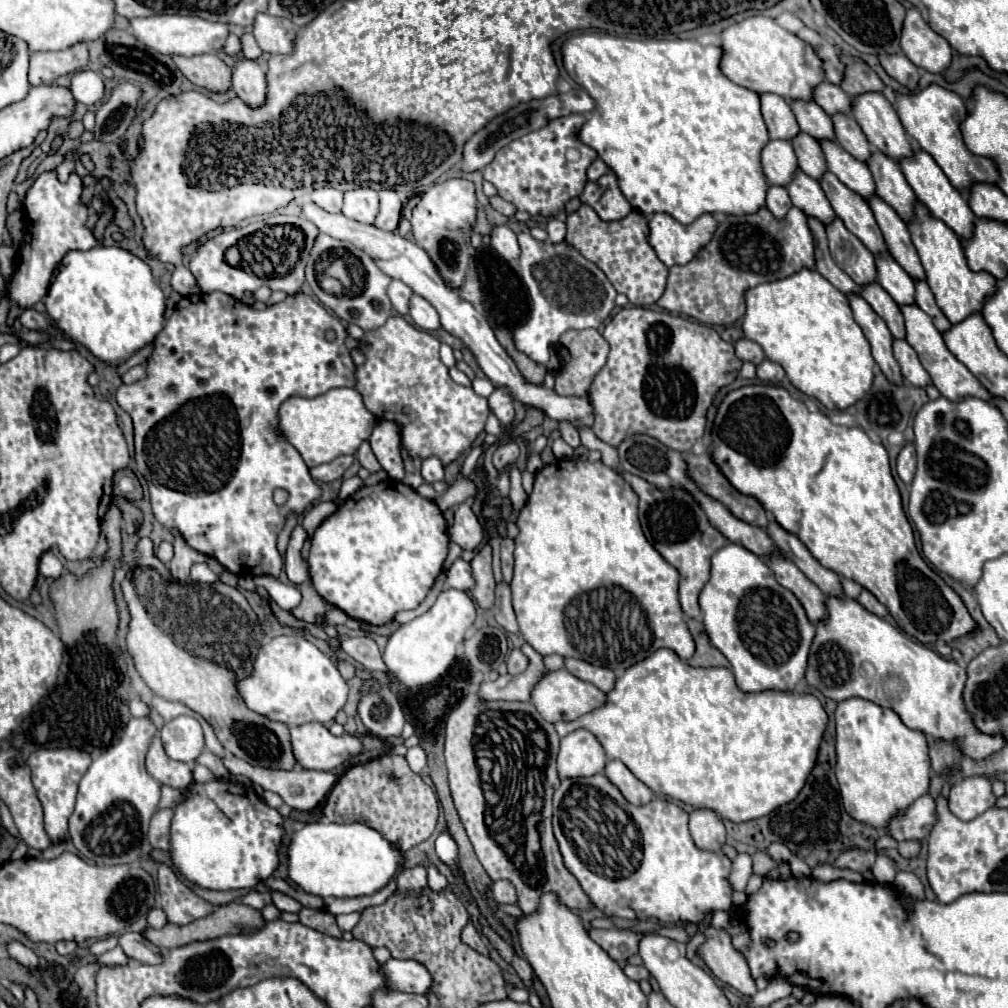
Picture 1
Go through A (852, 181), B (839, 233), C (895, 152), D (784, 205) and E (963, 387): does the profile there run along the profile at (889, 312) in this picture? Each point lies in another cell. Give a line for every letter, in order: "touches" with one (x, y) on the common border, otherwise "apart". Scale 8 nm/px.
A: apart
B: touches (869, 284)
C: apart
D: apart
E: touches (904, 322)

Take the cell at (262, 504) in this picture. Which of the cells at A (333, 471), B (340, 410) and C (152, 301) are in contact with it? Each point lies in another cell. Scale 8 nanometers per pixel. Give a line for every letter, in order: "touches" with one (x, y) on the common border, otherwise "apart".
A: touches (311, 475)
B: touches (303, 397)
C: touches (159, 332)

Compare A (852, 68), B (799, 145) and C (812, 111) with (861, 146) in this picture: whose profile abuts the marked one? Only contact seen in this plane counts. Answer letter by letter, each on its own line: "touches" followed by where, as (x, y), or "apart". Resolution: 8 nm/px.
A: apart
B: apart
C: touches (833, 129)

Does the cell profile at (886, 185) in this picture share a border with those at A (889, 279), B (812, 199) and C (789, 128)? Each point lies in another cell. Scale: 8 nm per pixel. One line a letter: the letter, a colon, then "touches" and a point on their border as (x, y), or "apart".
A: apart
B: apart
C: apart

